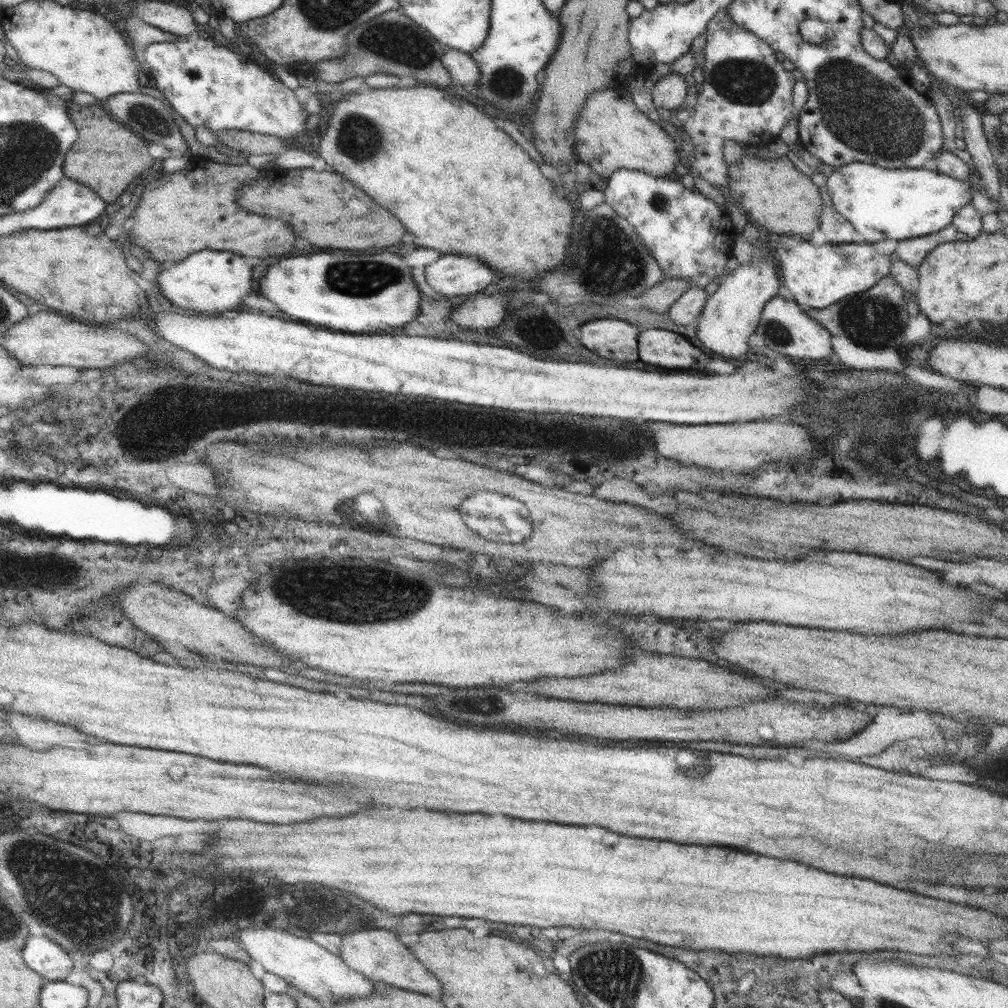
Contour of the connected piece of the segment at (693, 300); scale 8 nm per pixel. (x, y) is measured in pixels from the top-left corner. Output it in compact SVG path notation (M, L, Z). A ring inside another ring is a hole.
M689 288L685 289L671 306L669 306L666 313L669 320L672 320L677 326L687 326L697 320L706 298L703 288Z

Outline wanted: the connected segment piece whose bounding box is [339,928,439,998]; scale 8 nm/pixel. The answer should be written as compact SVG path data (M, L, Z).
M361 930L353 934L341 936L339 958L345 964L361 973L372 982L385 983L408 992L429 994L431 998L439 998L439 981L412 955L412 952L403 945L394 932L389 930Z

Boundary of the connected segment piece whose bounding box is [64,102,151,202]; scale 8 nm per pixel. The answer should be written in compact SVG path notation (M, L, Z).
M74 102L70 108L79 108L70 116L85 130L79 130L81 136L75 142L75 148L71 147L71 152L67 154L67 162L64 164L65 177L95 188L95 192L99 192L99 196L103 196L107 202L117 202L123 190L143 170L151 166L151 156L147 154L147 140L137 136L133 130L125 128L123 124L115 122L99 104L96 104L95 108L91 106L91 110L89 108L81 110L83 107Z

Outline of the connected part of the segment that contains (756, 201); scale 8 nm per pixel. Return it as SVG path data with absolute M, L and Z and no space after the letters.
M747 153L739 163L727 167L728 181L725 191L747 217L768 231L809 239L820 223L822 200L811 179L797 171L786 156L772 155L769 159L755 158Z

